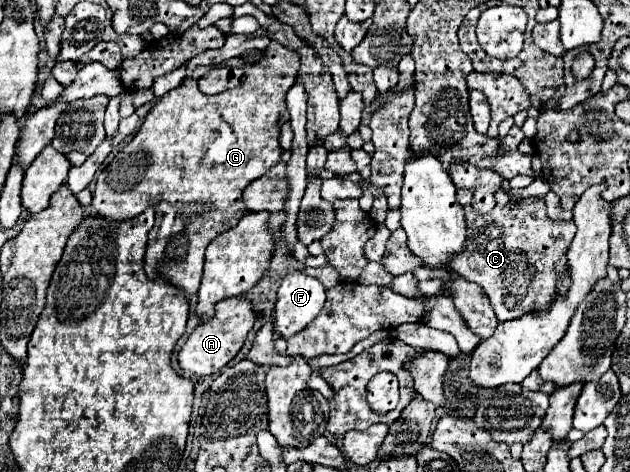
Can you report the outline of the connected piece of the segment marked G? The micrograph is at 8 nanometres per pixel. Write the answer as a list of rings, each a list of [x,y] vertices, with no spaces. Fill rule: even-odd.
[[[272,42],[264,50],[264,56],[254,64],[246,64],[242,58],[232,58],[226,60],[224,66],[242,66],[250,70],[244,84],[216,96],[206,96],[198,90],[198,78],[206,74],[206,68],[196,68],[180,88],[164,94],[154,104],[138,134],[100,172],[100,180],[96,180],[96,192],[90,204],[92,214],[100,214],[108,220],[130,220],[152,204],[156,208],[156,224],[148,232],[148,250],[144,260],[146,274],[148,278],[166,278],[174,286],[182,288],[186,296],[194,296],[200,288],[204,250],[210,240],[236,226],[238,220],[246,214],[246,206],[242,202],[244,188],[276,166],[282,156],[278,136],[280,126],[288,120],[284,98],[288,88],[298,78],[300,58],[294,50]],[[166,214],[174,214],[174,220],[168,232],[160,232]]]

